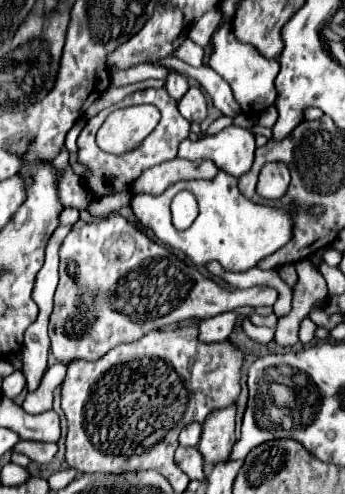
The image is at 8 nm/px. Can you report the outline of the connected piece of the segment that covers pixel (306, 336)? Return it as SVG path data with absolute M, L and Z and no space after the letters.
M305 316L301 320L301 328L299 328L299 342L301 344L309 344L315 338L315 330L317 330L317 324L311 322L309 316Z

